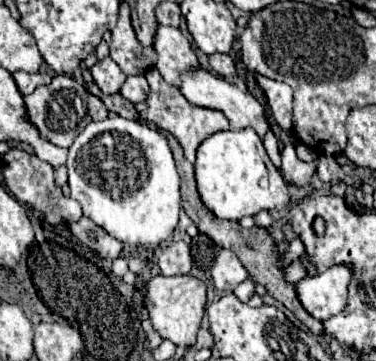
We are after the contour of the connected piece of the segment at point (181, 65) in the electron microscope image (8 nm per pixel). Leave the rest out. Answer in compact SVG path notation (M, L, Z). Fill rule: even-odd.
M160 24L152 46L158 54L156 68L162 74L162 78L172 86L178 86L182 70L200 68L196 54L190 48L190 42L182 36L182 32L178 28Z

